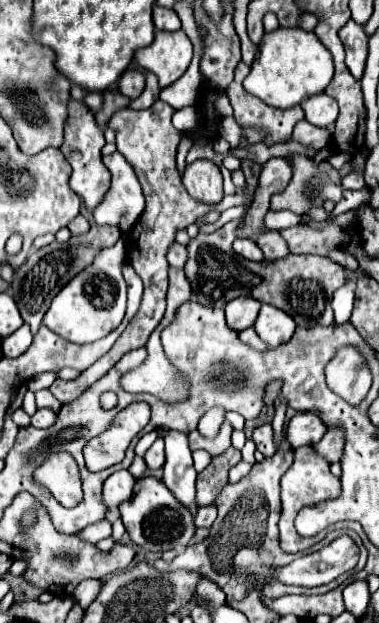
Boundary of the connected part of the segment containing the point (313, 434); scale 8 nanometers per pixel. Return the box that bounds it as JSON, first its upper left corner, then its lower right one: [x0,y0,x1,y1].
[287,413,327,447]

